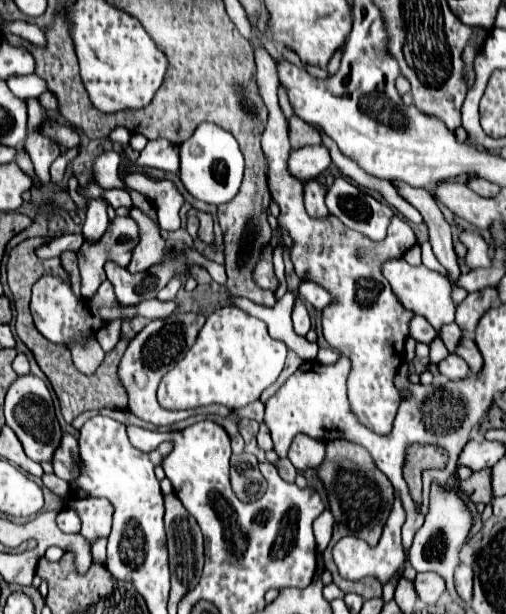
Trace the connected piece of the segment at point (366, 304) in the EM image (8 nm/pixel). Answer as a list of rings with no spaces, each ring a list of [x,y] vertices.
[[[263,48],[255,50],[255,62],[259,94],[269,110],[267,128],[261,140],[263,152],[267,156],[267,178],[271,196],[281,208],[279,226],[287,230],[293,240],[289,256],[295,266],[295,274],[301,280],[323,286],[333,298],[333,302],[321,310],[321,326],[325,340],[353,362],[353,370],[347,380],[351,412],[373,432],[389,434],[401,400],[393,384],[393,376],[405,360],[403,344],[409,336],[409,320],[413,318],[413,312],[405,310],[395,298],[389,282],[381,274],[381,266],[387,262],[387,258],[401,258],[411,246],[415,246],[415,232],[403,218],[393,216],[387,238],[373,244],[355,230],[343,226],[343,222],[331,214],[323,218],[311,218],[307,214],[303,206],[303,182],[287,172],[291,146],[287,140],[287,120],[277,102],[279,78],[275,74],[275,62]]]

